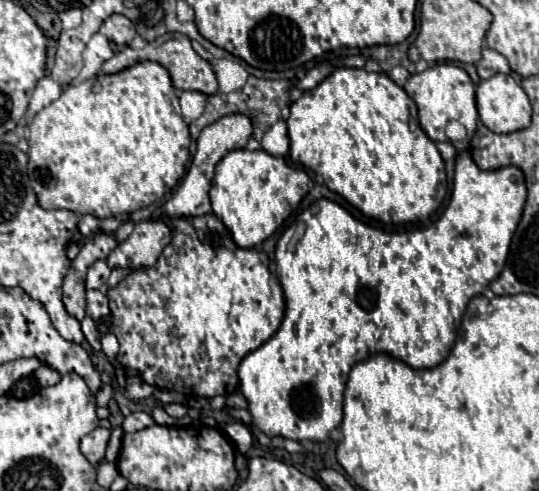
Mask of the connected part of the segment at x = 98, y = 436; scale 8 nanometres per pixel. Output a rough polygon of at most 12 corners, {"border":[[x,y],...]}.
{"border":[[97,427],[81,439],[89,463],[105,457],[109,429]]}

